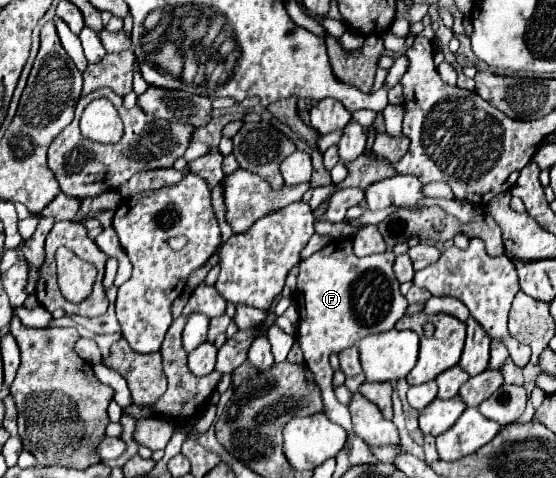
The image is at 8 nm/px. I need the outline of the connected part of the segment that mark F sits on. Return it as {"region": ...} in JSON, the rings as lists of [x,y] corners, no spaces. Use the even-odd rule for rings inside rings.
{"region":[[[333,240],[311,258],[301,260],[297,274],[297,310],[299,310],[299,330],[297,338],[305,354],[305,364],[313,372],[315,382],[321,388],[325,414],[331,422],[337,422],[347,430],[347,437],[353,434],[353,424],[345,404],[339,404],[333,394],[333,368],[329,364],[331,352],[341,352],[355,346],[361,338],[385,332],[395,326],[395,322],[405,314],[407,300],[399,292],[399,282],[393,274],[395,254],[391,250],[383,254],[373,254],[357,258],[353,254],[351,240]]]}

